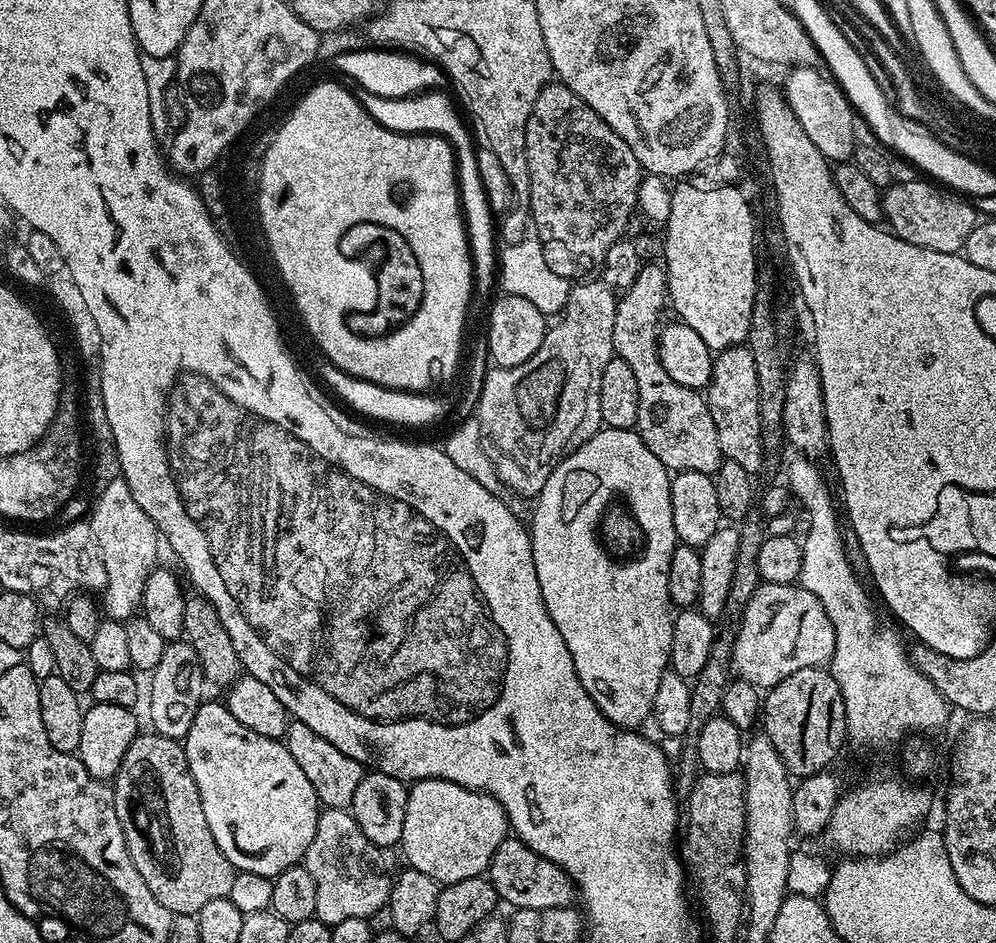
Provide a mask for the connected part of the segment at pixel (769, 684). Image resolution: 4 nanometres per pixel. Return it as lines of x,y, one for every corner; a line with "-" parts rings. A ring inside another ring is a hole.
761,582
758,590
754,590
754,598
750,598
743,616
738,621
736,641
732,647
732,672
739,679
750,682
756,688
767,690
782,682
782,678
790,678
790,674
798,674
798,670
831,665
833,654
834,626
830,626
830,618
826,618
826,610
822,610
822,602
818,602
818,598
810,594
810,590
801,588
799,583

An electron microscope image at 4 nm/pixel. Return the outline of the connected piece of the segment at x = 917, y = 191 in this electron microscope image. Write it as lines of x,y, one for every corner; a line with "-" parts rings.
927,179
924,180
893,183
882,196
883,219
886,224
888,220
887,227
894,235
914,246
922,246
926,250
959,253
964,247
966,238
970,238
970,230
976,228
978,213
963,195
945,190

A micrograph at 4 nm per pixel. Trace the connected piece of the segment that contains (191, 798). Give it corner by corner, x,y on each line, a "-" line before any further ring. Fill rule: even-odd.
153,730
146,732
145,736
144,733
138,734
134,742
130,742
130,750
126,750
126,758
122,758
122,766
114,777
118,822
122,822
122,834
126,838
130,858
138,874
142,874
142,882
150,886
150,894
154,894
154,898
158,898
158,902
162,902
173,916
196,916
206,902
214,902
214,898
230,894
230,886
238,870
228,861
226,854
222,854
218,842
214,842
214,834
210,834
210,826
206,826
202,798
190,774
183,743
179,739
162,737

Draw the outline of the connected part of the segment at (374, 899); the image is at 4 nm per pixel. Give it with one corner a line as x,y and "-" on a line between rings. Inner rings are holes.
324,808
318,818
318,830
314,830
314,842
306,850
303,865
310,870
310,878
314,878
314,887
318,894
318,906
315,919
326,925
334,925
346,918
362,918
367,920
374,910
385,907
390,891
390,876
384,873
385,853
376,847
358,826
351,811
343,808

